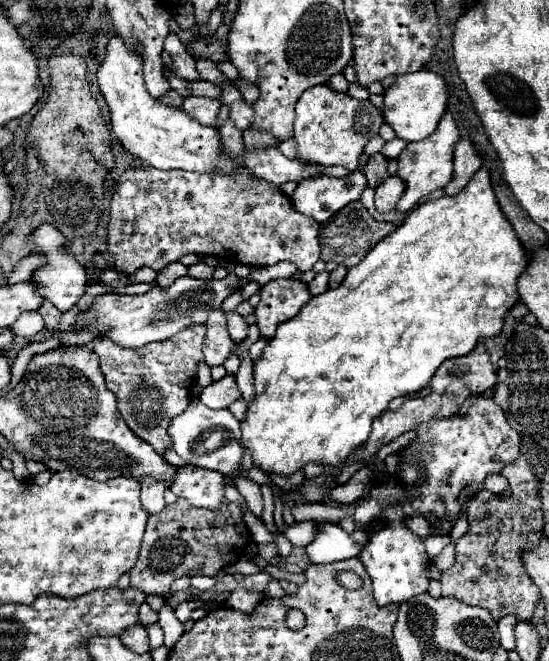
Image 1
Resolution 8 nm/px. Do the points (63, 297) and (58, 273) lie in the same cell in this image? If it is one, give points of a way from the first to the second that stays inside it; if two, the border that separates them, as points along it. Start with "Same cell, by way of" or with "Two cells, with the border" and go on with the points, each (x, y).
Same cell, by way of (60, 299)

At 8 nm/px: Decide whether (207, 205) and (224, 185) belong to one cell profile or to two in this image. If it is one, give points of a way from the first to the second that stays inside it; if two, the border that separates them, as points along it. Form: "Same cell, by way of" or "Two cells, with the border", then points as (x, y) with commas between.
Same cell, by way of (215, 194)

